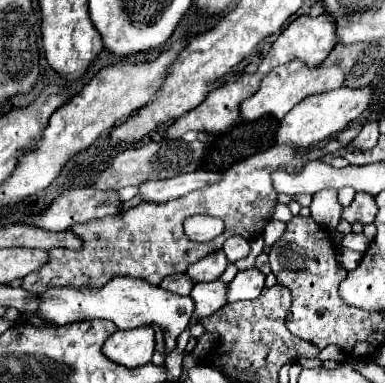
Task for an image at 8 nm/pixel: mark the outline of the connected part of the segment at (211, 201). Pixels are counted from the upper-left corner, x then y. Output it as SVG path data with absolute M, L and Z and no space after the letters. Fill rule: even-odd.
M275 145L263 153L257 153L241 163L235 163L229 171L223 173L223 179L217 185L209 185L209 189L199 189L193 193L187 193L185 197L177 197L165 203L141 203L133 209L125 211L125 217L103 217L101 221L89 221L85 225L77 225L77 229L71 229L73 233L77 233L83 239L83 249L51 249L49 255L49 265L43 265L37 273L31 273L29 277L23 279L23 289L33 291L33 293L45 293L47 289L53 287L75 287L75 289L99 289L105 283L109 283L115 277L137 277L143 279L151 285L159 285L165 277L175 275L175 273L185 273L187 267L191 263L197 263L199 259L207 257L209 253L221 249L221 245L225 243L225 239L233 237L233 235L241 235L245 239L255 239L263 233L267 219L271 219L273 209L277 205L277 197L279 193L273 189L273 179L271 173L277 169L283 169L287 173L297 173L307 161L311 159L323 159L325 151L317 149L315 153L307 153L297 149L295 145ZM189 215L211 215L211 217L221 217L225 223L225 233L215 237L209 243L193 243L191 239L187 239L187 235L183 233L183 219Z

